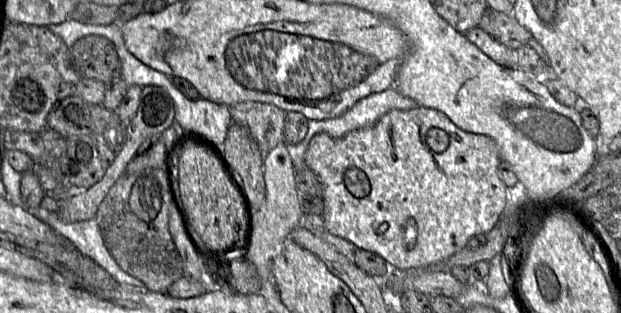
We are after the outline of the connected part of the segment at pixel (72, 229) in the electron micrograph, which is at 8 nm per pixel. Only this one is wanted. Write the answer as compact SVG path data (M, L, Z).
M40 206L26 210L40 221L48 224L63 238L67 238L67 241L69 240L73 247L94 260L118 283L126 283L137 287L144 286L139 279L124 272L116 263L105 246L95 218L68 223L60 219L57 211L48 211Z

